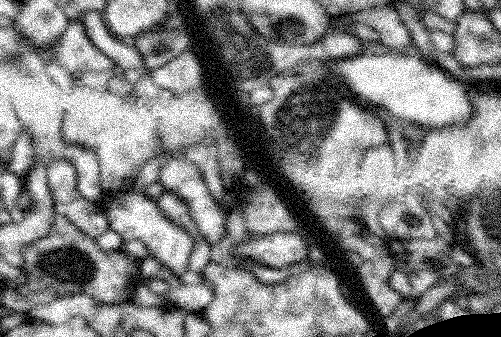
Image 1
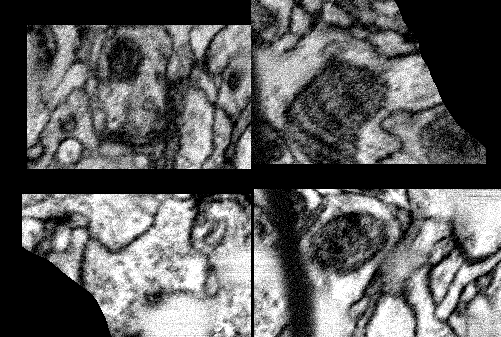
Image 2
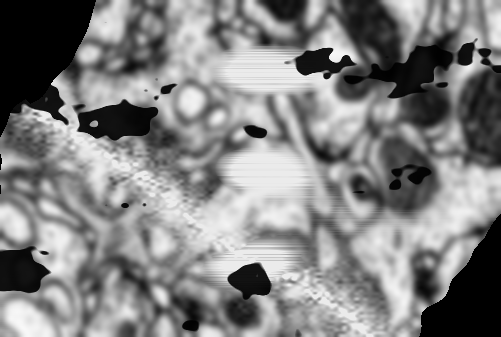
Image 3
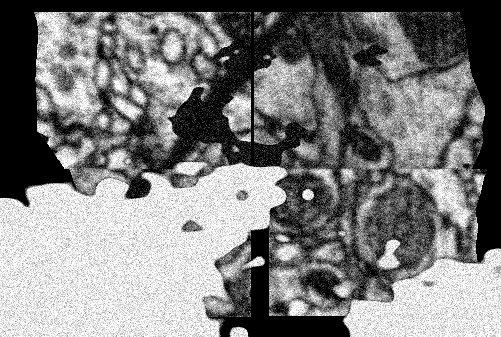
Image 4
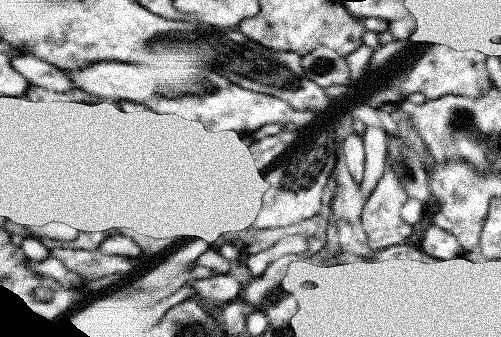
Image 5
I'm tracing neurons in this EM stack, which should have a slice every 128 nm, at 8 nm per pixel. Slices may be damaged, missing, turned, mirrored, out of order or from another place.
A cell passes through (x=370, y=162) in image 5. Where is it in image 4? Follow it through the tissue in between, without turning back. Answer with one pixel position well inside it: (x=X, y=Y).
(x=332, y=251)

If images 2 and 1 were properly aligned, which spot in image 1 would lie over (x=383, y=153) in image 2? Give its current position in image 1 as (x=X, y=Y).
(x=282, y=23)

